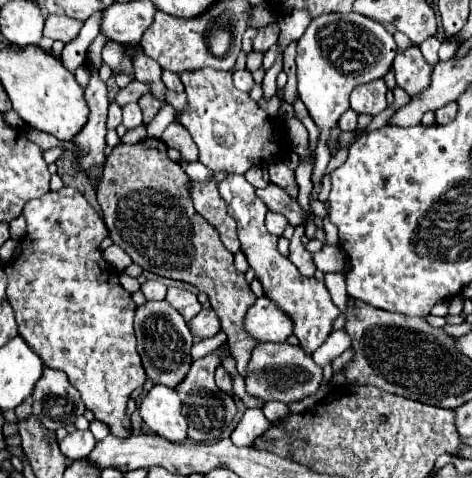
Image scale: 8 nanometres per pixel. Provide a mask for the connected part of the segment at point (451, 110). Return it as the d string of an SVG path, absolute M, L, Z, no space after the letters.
M450 102L448 106L438 108L434 114L436 114L436 124L446 124L446 122L450 122L450 120L456 116L456 102Z

